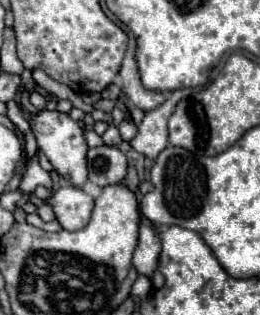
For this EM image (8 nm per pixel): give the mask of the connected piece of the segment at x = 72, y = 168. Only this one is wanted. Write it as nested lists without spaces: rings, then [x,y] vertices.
[[[43,110],[31,120],[31,128],[37,138],[39,150],[53,164],[61,180],[65,180],[75,188],[83,188],[83,184],[87,182],[87,142],[85,142],[85,132],[79,128],[79,124],[71,120],[67,114],[61,114],[57,110],[55,112]]]

